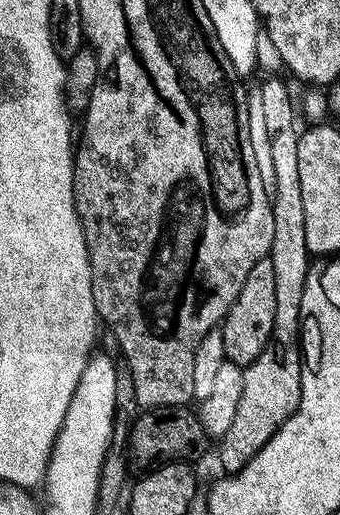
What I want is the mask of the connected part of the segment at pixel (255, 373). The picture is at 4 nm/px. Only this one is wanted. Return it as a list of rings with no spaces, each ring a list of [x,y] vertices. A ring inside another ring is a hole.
[[[267,79],[257,91],[261,101],[261,113],[265,116],[265,130],[269,133],[269,150],[273,156],[273,245],[270,259],[273,261],[273,286],[277,293],[277,313],[273,317],[273,338],[267,350],[248,367],[243,368],[241,393],[233,420],[225,434],[219,439],[219,463],[226,474],[235,474],[255,456],[271,439],[273,433],[295,413],[299,407],[303,388],[303,352],[301,350],[301,293],[305,293],[309,252],[305,245],[305,208],[301,206],[301,173],[297,170],[297,141],[300,124],[295,124],[295,111],[291,108],[291,95],[279,79]]]

